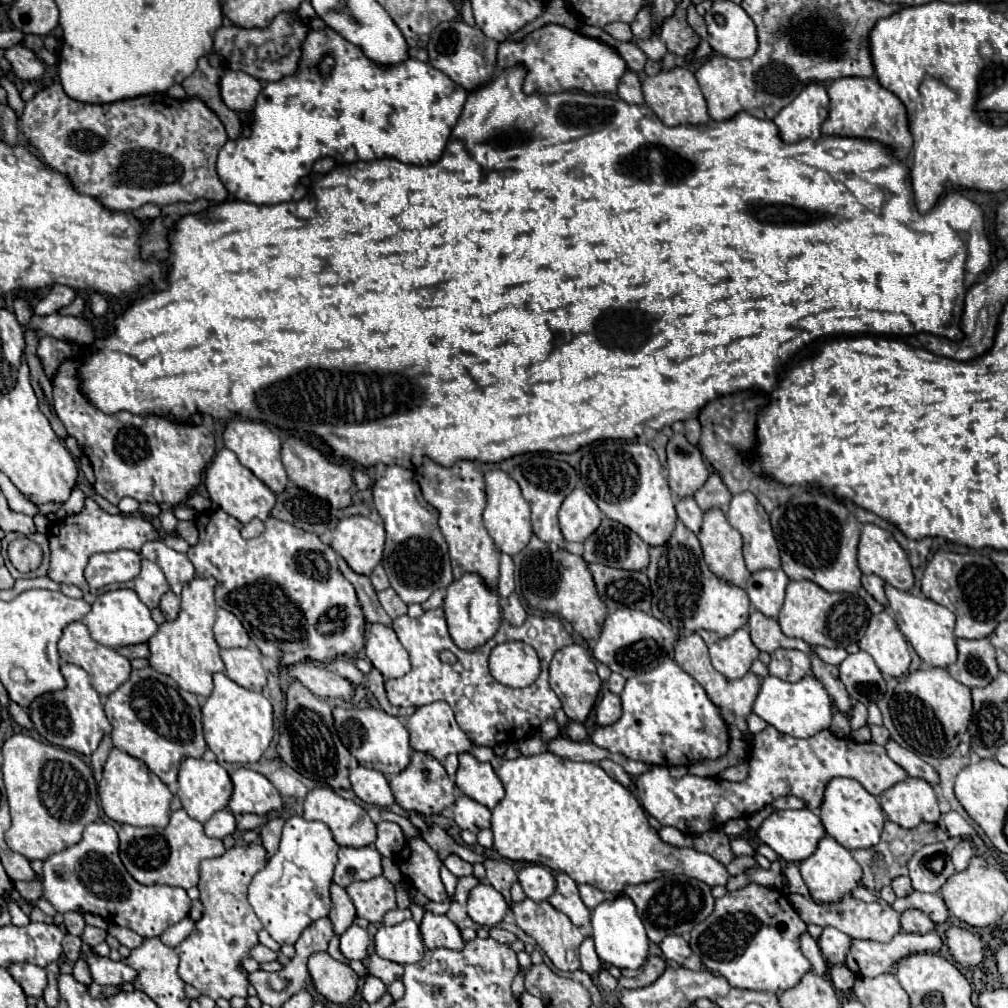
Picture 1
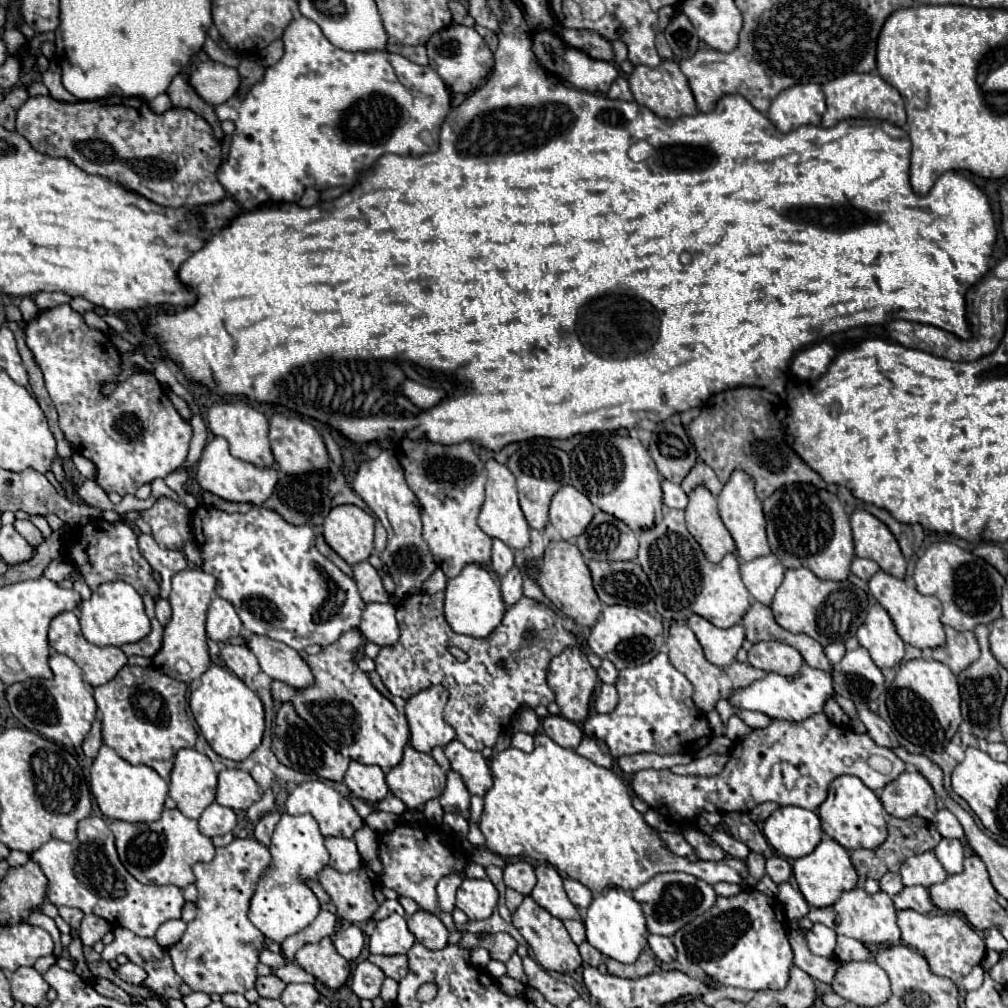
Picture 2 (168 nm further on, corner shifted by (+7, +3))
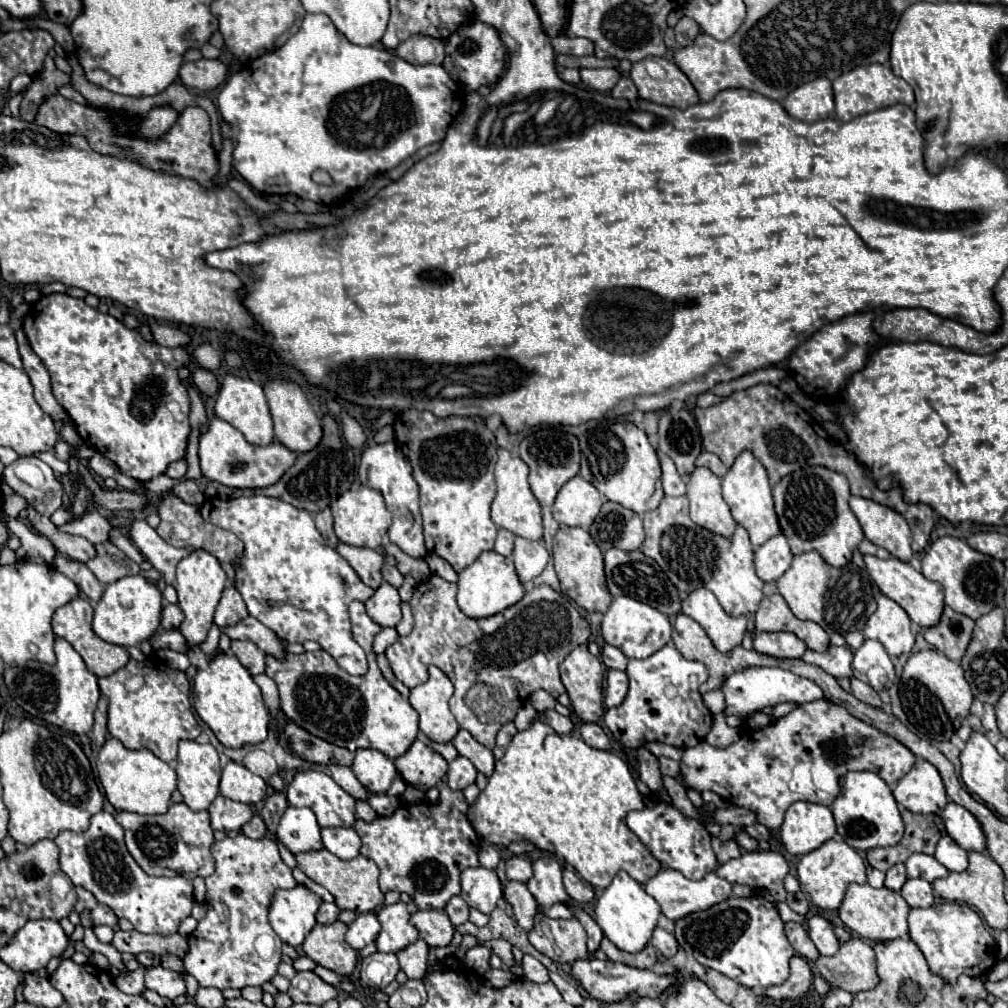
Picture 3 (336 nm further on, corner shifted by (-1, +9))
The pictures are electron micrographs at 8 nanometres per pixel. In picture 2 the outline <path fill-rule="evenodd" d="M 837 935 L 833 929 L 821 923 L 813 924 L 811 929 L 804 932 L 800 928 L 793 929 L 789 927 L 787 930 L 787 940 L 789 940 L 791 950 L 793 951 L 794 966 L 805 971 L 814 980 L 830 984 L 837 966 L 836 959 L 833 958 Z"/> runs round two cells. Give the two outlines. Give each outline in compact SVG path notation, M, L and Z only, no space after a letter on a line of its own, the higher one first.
M815 923L811 929L804 931L809 951L818 957L833 958L837 935L833 929L821 923Z
M788 928L787 940L793 951L794 966L799 967L809 974L814 980L824 984L830 984L835 975L837 962L835 958L818 957L809 951L804 932L798 929Z

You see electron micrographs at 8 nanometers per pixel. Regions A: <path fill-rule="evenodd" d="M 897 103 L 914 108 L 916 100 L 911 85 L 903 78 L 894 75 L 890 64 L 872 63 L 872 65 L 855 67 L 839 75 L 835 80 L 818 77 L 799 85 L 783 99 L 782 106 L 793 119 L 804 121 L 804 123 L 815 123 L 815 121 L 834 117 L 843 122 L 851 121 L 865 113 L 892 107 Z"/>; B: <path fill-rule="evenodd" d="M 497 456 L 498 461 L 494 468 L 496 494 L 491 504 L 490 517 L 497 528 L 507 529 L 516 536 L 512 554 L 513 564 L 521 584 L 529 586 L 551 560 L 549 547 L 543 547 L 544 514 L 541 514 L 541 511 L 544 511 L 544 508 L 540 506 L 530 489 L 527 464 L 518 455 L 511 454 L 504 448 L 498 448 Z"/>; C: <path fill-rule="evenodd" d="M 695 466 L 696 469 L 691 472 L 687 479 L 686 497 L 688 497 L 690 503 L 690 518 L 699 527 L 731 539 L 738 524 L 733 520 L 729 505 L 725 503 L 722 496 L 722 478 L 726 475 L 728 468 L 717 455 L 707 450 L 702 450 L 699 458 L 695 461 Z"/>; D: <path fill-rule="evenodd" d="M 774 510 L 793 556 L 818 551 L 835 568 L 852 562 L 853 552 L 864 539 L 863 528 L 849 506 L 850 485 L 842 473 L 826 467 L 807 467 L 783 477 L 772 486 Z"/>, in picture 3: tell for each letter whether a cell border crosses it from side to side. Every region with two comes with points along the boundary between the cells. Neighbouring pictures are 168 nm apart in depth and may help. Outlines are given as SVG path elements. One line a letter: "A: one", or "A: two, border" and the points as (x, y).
A: two, border (832, 80), (833, 114), (835, 116)
B: two, border (516, 536), (529, 538), (542, 541)
C: two, border (696, 467), (705, 466), (721, 478)
D: one

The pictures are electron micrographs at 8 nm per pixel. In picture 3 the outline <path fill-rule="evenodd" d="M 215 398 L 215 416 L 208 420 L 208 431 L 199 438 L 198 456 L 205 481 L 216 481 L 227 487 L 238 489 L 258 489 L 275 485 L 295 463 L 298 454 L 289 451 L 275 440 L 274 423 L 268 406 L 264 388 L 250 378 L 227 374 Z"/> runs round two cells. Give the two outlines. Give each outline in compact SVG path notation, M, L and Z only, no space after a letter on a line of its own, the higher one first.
M227 374L222 382L215 398L215 416L218 419L227 421L235 429L243 433L243 437L251 445L256 447L267 447L275 440L274 423L268 406L267 396L264 395L264 388L250 378L241 378Z
M214 416L208 420L208 431L200 435L198 456L205 481L216 481L221 485L238 489L258 489L275 485L295 463L298 454L289 451L277 440L273 440L267 447L251 445L241 431Z

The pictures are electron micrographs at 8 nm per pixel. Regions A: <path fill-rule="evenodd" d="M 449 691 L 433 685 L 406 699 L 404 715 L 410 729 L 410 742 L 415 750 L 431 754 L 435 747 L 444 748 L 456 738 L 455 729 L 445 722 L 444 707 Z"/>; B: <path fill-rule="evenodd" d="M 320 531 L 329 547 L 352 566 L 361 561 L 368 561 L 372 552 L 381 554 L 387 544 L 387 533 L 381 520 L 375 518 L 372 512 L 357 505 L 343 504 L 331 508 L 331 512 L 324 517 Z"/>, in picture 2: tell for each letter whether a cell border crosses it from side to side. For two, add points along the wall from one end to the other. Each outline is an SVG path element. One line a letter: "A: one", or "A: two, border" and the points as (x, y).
A: one
B: two, border (377, 519), (374, 522), (373, 530), (374, 551)

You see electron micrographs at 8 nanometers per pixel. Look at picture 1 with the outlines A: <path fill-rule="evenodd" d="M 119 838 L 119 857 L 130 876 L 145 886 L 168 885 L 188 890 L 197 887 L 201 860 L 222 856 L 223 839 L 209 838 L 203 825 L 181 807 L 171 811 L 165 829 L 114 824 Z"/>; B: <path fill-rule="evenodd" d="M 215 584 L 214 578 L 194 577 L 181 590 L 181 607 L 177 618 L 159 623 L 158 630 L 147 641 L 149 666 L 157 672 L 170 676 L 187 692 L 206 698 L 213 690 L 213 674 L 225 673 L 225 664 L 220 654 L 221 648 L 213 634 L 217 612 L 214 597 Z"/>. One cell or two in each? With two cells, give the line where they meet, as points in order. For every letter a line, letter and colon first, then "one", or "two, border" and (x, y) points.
A: one
B: one

